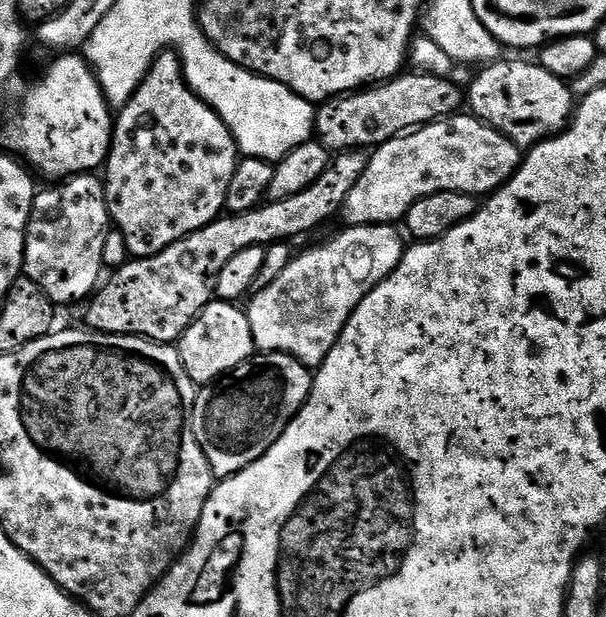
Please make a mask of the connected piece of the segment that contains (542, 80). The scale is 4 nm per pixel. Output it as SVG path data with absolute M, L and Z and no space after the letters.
M506 57L486 64L480 71L471 83L471 91L469 87L470 114L512 139L520 149L530 149L567 130L577 106L568 80L553 77L538 62L515 59L510 63Z

